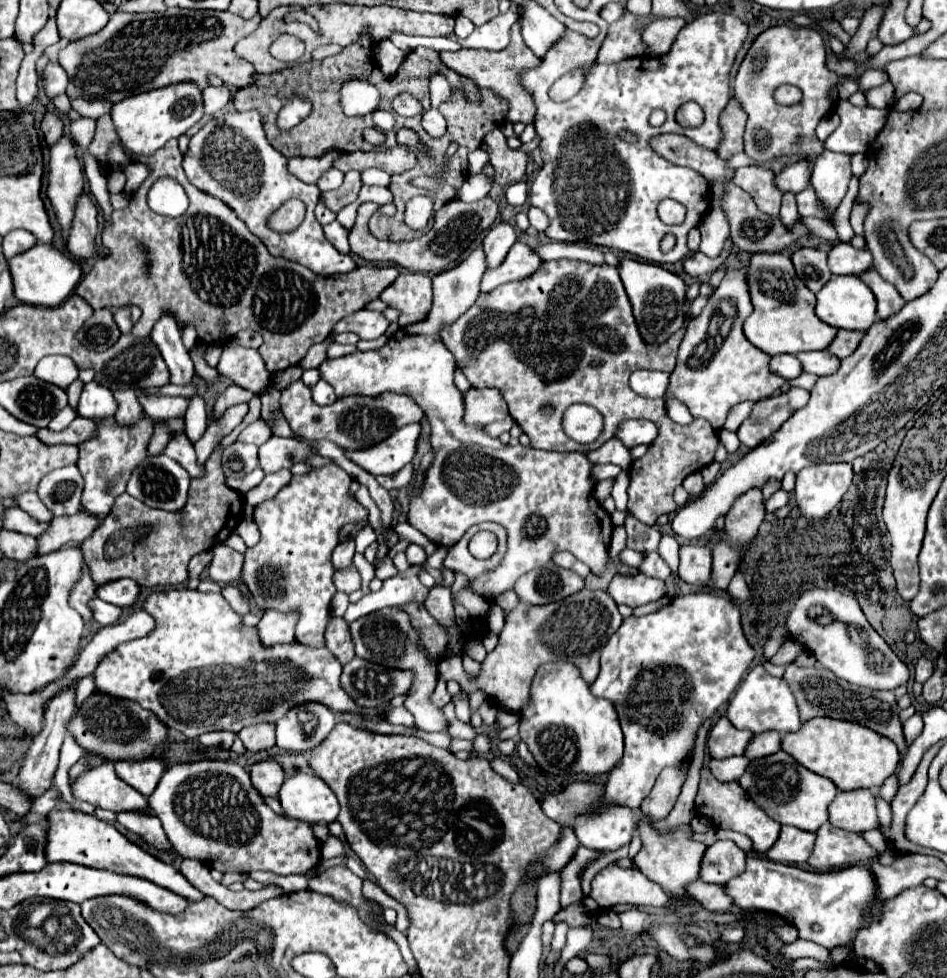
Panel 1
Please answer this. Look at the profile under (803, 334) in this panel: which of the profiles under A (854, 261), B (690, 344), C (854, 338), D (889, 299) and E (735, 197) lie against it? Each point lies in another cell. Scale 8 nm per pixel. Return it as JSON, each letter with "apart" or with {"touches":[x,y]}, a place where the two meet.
{"A":"apart","B":{"touches":[748,316]},"C":{"touches":[833,340]},"D":"apart","E":{"touches":[768,252]}}

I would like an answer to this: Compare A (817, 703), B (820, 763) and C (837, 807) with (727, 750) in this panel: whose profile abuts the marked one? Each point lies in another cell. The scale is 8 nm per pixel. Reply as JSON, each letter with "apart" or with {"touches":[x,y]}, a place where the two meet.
{"A":"apart","B":"apart","C":"apart"}

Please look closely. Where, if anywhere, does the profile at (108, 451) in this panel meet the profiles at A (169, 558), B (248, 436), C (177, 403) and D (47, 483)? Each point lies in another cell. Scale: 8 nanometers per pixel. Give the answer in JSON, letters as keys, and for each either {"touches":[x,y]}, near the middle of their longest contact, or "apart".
{"A":{"touches":[112,506]},"B":"apart","C":{"touches":[152,416]},"D":{"touches":[83,485]}}

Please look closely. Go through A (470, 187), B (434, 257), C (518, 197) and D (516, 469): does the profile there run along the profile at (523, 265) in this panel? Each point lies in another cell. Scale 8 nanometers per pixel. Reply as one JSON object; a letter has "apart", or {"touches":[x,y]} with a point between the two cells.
{"A":"apart","B":"apart","C":"apart","D":{"touches":[480,280]}}

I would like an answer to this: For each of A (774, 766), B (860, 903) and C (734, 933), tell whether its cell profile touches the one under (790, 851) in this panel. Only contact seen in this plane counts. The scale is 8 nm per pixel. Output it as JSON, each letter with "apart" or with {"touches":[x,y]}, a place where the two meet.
{"A":{"touches":[798,828]},"B":{"touches":[779,862]},"C":"apart"}

